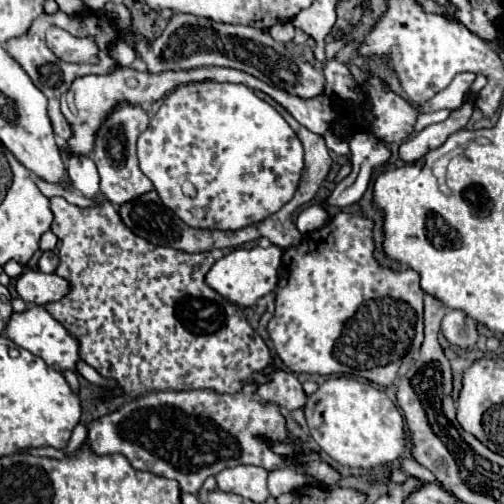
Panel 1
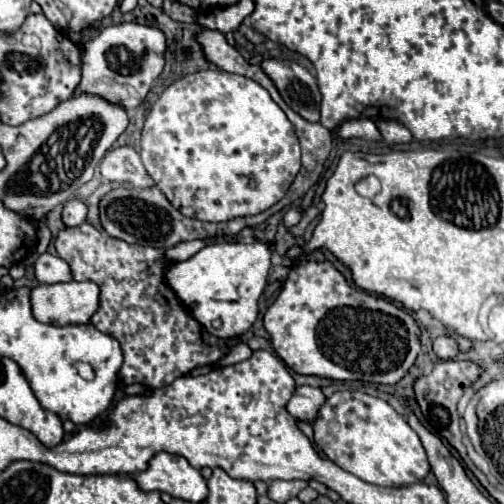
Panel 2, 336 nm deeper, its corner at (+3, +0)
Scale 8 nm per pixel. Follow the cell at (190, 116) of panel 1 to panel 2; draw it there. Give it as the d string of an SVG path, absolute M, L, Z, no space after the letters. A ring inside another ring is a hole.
M224 70L188 74L170 84L142 130L142 164L184 216L228 222L274 206L301 168L294 126L258 82Z

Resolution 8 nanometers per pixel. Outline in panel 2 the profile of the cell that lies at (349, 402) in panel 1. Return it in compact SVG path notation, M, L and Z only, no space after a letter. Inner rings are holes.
M342 390L332 394L314 422L314 440L336 466L376 486L408 486L424 480L430 472L418 434L388 402L364 392Z

